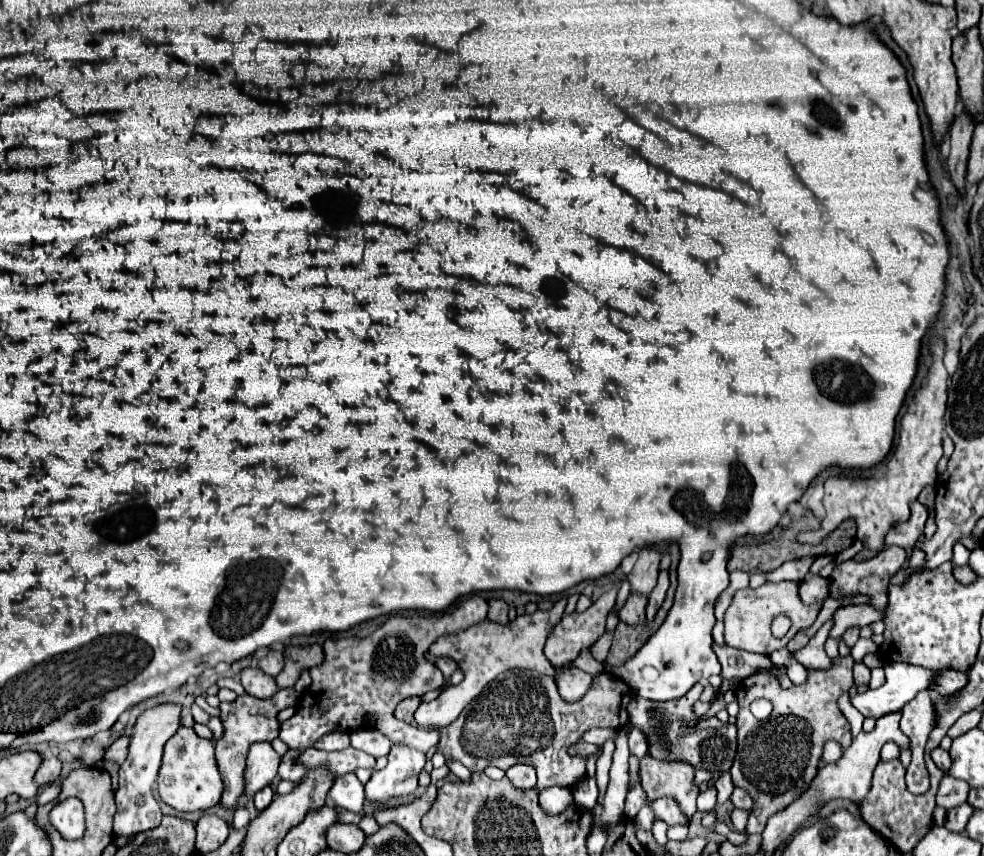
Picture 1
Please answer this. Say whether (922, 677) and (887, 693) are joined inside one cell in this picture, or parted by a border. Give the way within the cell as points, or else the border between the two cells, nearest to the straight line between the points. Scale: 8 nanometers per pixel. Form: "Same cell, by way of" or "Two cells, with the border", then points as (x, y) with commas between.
Same cell, by way of (903, 681)

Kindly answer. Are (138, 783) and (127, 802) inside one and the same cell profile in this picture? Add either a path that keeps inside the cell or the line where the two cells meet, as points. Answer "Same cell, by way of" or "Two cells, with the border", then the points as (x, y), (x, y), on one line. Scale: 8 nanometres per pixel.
Same cell, by way of (132, 793)

